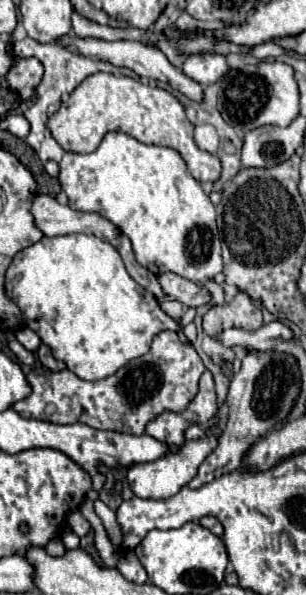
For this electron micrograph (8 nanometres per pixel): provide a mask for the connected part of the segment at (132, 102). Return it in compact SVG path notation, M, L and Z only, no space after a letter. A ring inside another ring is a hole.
M105 72L87 76L61 102L59 110L49 116L47 128L65 152L93 152L105 132L115 130L125 132L143 144L157 144L177 150L183 156L191 176L199 182L215 182L221 174L221 162L217 160L217 156L197 148L193 140L193 124L187 120L179 100L157 86L141 84L139 80L129 76L113 76Z

